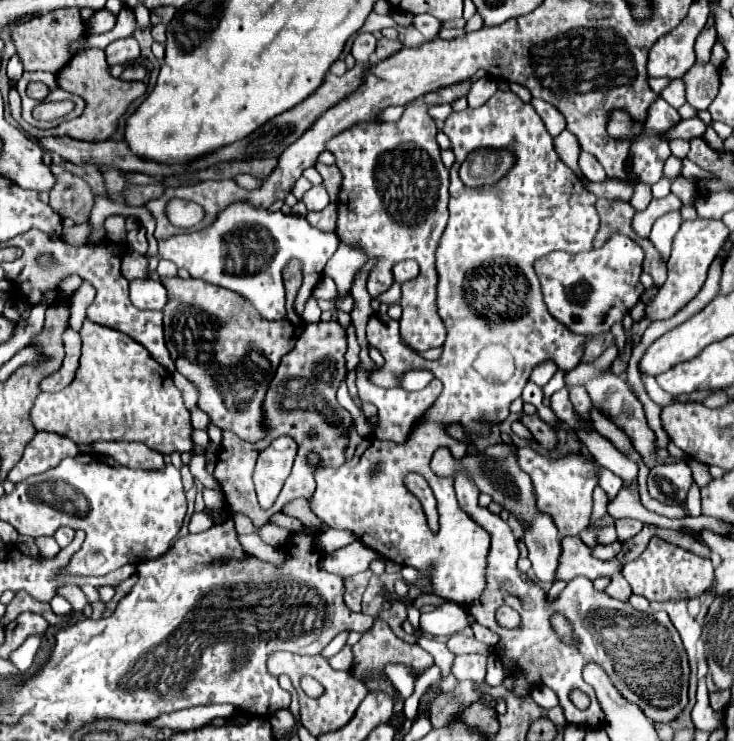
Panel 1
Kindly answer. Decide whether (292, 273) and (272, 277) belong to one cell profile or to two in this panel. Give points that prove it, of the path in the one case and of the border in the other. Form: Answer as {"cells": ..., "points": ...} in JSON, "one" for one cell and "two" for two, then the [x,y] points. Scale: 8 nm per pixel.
{"cells":"two","points":[[286,303],[283,269],[294,259],[301,262],[301,271],[303,271],[303,284],[297,293],[297,297],[295,297],[295,301]]}

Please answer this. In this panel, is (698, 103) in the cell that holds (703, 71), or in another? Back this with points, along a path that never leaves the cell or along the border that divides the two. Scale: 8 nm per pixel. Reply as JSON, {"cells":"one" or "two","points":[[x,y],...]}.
{"cells":"one","points":[[693,86]]}

